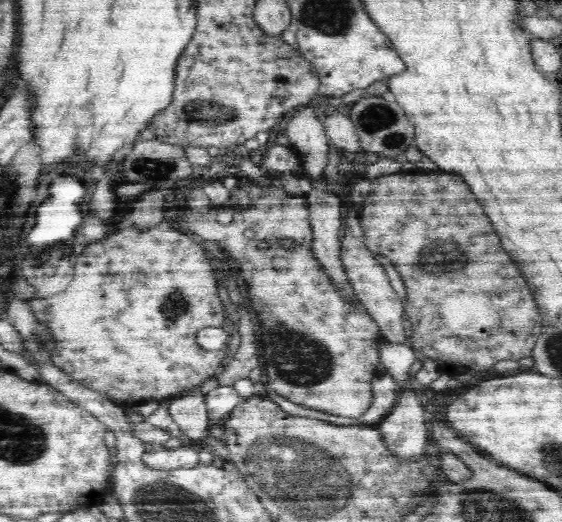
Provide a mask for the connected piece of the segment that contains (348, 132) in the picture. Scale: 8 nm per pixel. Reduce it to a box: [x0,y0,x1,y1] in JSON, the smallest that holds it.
[323,111,361,151]

